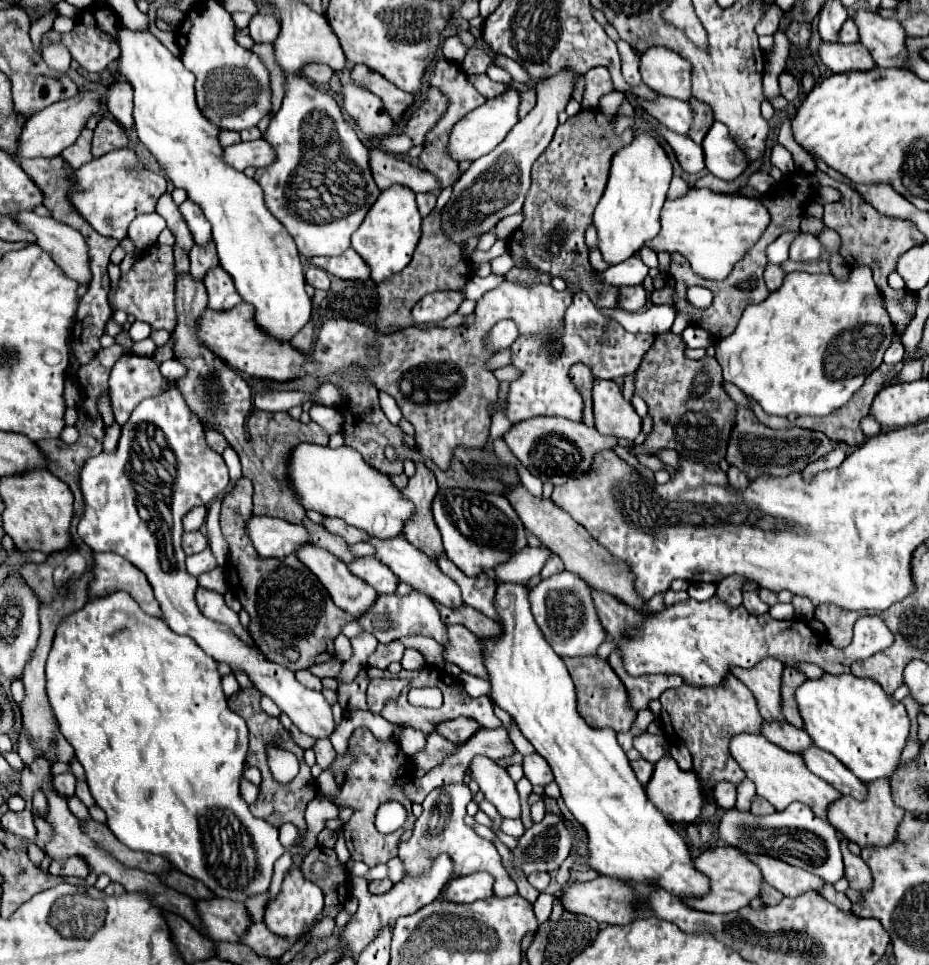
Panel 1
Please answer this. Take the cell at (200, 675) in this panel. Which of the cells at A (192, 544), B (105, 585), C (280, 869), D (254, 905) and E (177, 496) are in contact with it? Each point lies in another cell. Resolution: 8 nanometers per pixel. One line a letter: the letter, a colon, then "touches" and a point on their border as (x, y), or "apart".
A: apart
B: touches (132, 598)
C: touches (273, 871)
D: touches (255, 895)
E: touches (191, 637)

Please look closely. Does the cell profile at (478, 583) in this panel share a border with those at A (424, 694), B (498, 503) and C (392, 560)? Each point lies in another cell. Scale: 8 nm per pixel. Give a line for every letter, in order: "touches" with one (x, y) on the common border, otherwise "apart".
A: apart
B: touches (460, 569)
C: touches (451, 579)

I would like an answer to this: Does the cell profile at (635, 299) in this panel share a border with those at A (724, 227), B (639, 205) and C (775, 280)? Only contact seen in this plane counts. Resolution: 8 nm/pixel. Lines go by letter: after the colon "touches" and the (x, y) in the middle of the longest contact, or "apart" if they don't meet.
A: apart
B: apart
C: apart

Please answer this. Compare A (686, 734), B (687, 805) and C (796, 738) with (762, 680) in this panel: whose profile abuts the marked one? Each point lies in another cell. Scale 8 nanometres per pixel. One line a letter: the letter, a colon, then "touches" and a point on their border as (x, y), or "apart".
A: touches (752, 694)
B: apart
C: touches (775, 719)

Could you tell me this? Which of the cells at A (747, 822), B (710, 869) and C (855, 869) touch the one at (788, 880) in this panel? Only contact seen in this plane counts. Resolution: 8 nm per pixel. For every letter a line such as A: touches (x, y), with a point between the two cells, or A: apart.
A: touches (789, 864)
B: touches (756, 866)
C: apart

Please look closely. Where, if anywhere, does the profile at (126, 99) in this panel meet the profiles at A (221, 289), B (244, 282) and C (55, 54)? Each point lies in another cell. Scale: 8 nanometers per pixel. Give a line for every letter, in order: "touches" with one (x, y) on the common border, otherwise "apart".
A: apart
B: touches (133, 100)
C: apart

